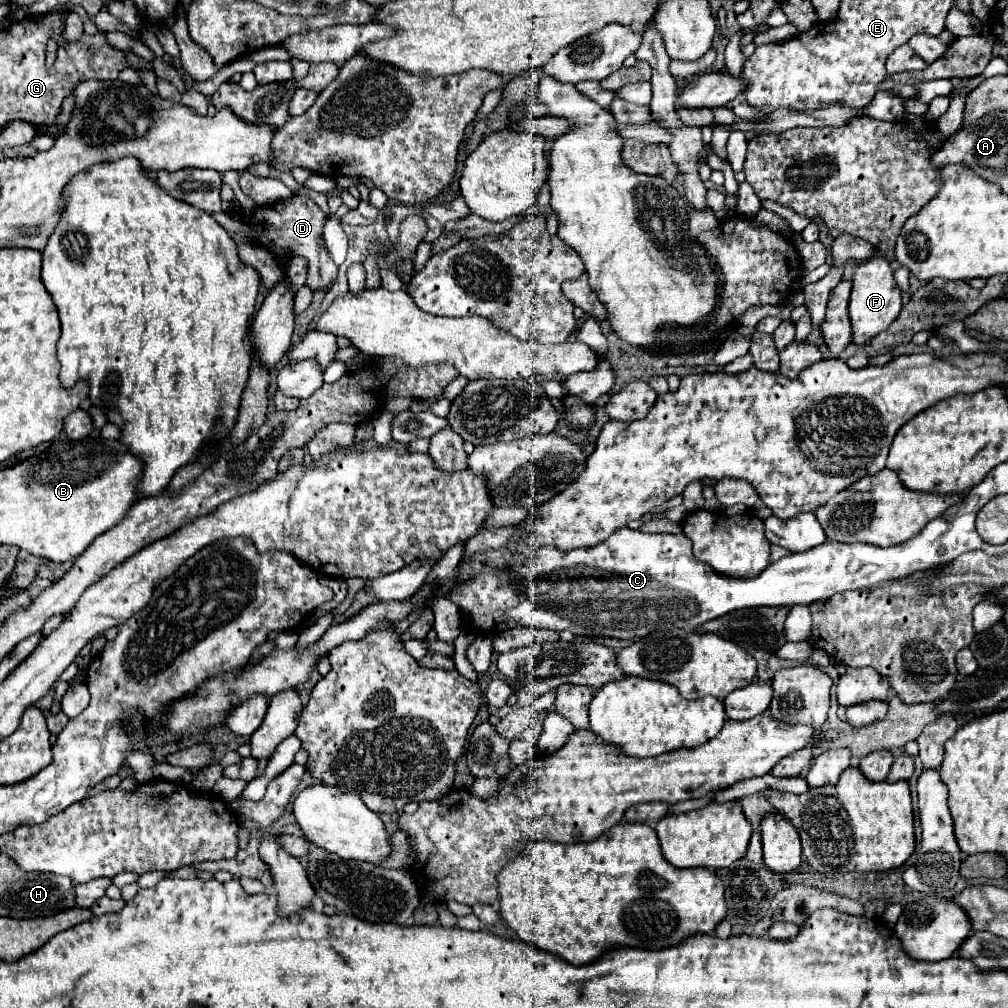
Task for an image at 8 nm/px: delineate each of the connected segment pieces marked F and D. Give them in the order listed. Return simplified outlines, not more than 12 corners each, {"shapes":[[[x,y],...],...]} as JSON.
{"shapes":[[[857,265],[849,301],[851,343],[867,345],[903,307],[893,269]],[[307,195],[231,217],[249,229],[237,243],[279,261],[307,261],[313,293],[337,281],[325,247],[329,217]]]}

